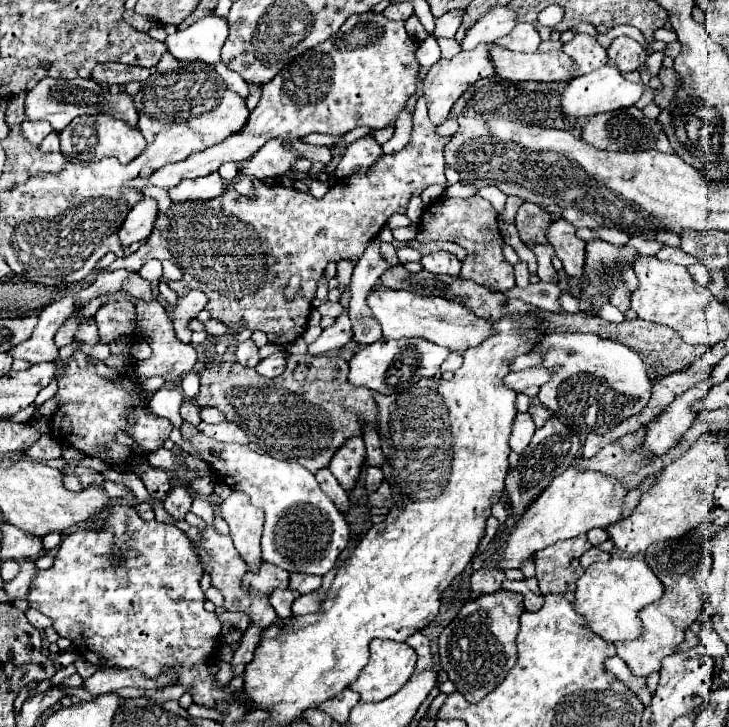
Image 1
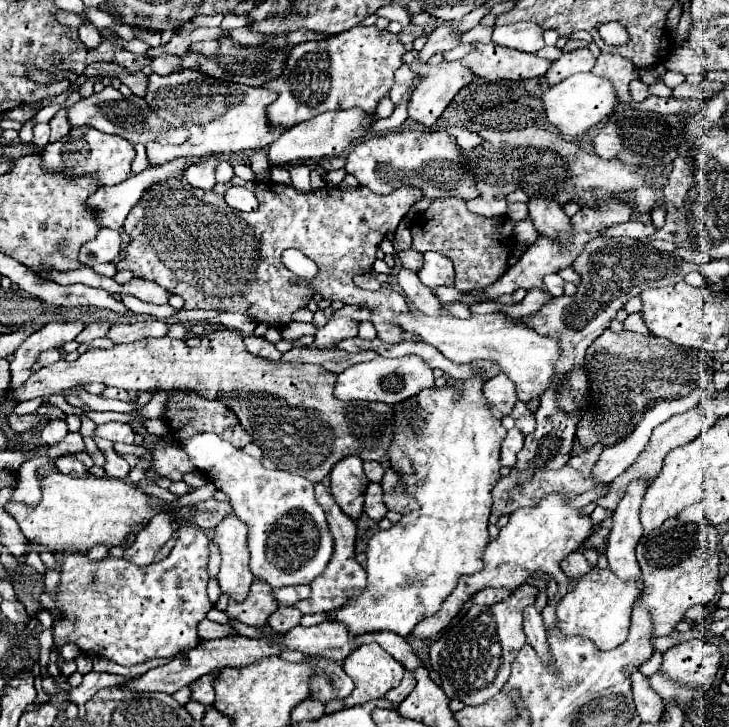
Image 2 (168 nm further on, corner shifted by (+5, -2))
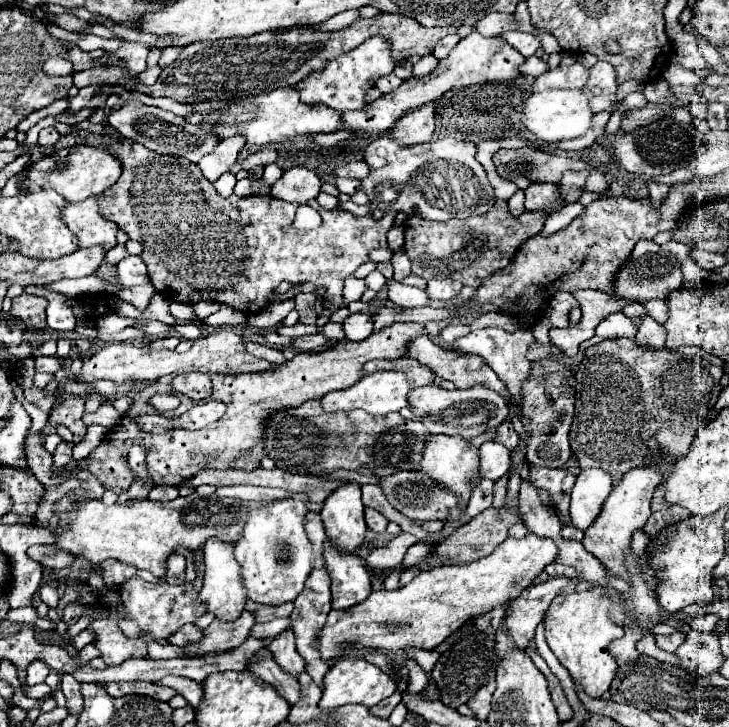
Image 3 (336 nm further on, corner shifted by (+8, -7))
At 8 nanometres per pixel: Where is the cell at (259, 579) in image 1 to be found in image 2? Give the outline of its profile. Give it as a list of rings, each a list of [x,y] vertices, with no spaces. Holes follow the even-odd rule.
[[[253,581],[251,591],[245,601],[237,603],[229,599],[227,615],[235,617],[247,625],[265,625],[267,617],[277,609],[277,601],[273,597],[273,587],[267,585],[265,581]]]

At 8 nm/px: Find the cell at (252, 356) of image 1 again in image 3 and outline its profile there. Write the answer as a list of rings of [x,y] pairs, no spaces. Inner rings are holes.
[[[248,342],[246,344],[246,350],[256,356],[256,358],[262,358],[266,362],[272,362],[272,364],[284,364],[286,358],[282,354],[282,350],[276,350],[276,348],[270,348],[270,346],[264,346],[264,344],[254,344],[254,342]]]

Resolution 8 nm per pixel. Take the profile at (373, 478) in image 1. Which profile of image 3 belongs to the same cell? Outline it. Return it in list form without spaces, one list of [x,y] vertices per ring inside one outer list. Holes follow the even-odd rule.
[[[366,508],[364,510],[364,518],[366,518],[366,524],[372,532],[384,532],[386,530],[386,524],[388,520],[384,516],[380,516],[374,508]]]

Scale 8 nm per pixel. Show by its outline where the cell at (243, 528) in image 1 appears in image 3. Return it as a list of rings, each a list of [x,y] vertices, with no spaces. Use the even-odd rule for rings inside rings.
[[[214,538],[208,540],[204,546],[204,566],[206,566],[204,586],[198,594],[198,602],[204,604],[210,614],[214,614],[224,622],[236,620],[244,610],[246,594],[244,594],[244,586],[240,586],[240,566],[236,566],[236,560],[234,560],[234,546],[228,546],[226,542],[220,542]]]

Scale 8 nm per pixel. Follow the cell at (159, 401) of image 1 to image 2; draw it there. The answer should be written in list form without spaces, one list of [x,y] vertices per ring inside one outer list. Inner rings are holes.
[[[197,433],[181,443],[189,461],[205,471],[209,481],[227,495],[233,511],[249,525],[249,567],[257,579],[277,587],[311,583],[333,555],[333,535],[323,507],[317,503],[313,483],[299,473],[265,469],[255,457],[233,447],[215,433]]]

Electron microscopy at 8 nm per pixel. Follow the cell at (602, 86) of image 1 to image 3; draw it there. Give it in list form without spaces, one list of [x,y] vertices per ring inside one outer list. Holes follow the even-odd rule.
[[[546,90],[540,94],[532,94],[524,102],[522,110],[522,122],[526,130],[544,142],[560,142],[582,136],[588,130],[592,116],[594,114],[588,106],[588,98],[584,98],[582,90]]]

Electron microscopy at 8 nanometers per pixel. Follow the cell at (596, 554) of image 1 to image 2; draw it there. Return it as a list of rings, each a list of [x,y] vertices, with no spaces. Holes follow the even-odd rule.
[[[573,551],[573,553],[569,553],[567,559],[561,561],[561,569],[569,579],[579,579],[583,573],[587,573],[591,569],[591,565],[581,551]]]

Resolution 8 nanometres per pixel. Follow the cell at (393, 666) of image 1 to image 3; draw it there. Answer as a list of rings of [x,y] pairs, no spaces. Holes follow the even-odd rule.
[[[340,658],[336,660],[330,670],[324,676],[324,688],[322,688],[322,710],[332,710],[344,704],[364,704],[368,708],[376,706],[380,700],[392,696],[396,692],[396,682],[386,672],[382,672],[378,666],[362,660],[362,658]]]

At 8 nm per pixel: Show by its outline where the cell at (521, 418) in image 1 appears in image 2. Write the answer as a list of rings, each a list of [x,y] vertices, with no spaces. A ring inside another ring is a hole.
[[[517,427],[507,431],[507,435],[501,443],[501,465],[503,467],[513,467],[515,465],[517,453],[523,449],[523,441],[525,441],[525,435]]]

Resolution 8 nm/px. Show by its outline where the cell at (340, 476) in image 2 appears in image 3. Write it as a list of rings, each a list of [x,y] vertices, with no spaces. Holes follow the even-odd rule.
[[[348,482],[340,486],[324,502],[320,512],[328,540],[336,550],[344,554],[356,552],[364,542],[366,522],[364,522],[364,504],[360,494],[360,484]]]

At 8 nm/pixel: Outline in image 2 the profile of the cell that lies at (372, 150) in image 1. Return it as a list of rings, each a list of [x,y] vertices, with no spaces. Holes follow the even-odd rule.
[[[387,133],[361,139],[345,151],[345,171],[375,193],[389,193],[395,185],[419,185],[429,199],[477,197],[475,181],[459,161],[459,147],[447,133]]]

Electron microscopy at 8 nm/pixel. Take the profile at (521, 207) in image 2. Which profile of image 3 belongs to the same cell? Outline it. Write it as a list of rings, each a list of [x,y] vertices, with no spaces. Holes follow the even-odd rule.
[[[516,190],[514,196],[508,200],[508,206],[510,206],[512,214],[520,216],[520,214],[524,212],[524,192],[522,192],[522,190]]]

